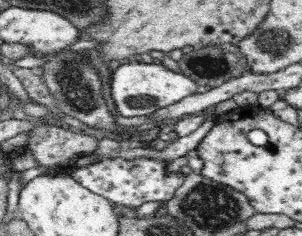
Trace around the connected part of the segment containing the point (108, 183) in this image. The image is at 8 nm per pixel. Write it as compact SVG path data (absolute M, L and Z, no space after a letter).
M122 158L104 159L93 165L76 167L70 172L70 176L84 189L107 198L113 204L120 205L123 210L126 210L130 207L139 207L144 202L167 201L174 197L176 190L182 186L185 176L179 172L165 176L166 165L151 159L133 161L126 161Z

